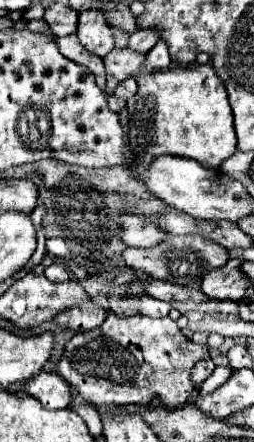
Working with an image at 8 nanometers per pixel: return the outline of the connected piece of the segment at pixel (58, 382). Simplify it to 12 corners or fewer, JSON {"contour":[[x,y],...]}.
{"contour":[[40,371],[16,395],[30,395],[46,409],[72,403],[70,385],[58,373]]}

